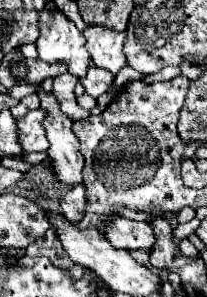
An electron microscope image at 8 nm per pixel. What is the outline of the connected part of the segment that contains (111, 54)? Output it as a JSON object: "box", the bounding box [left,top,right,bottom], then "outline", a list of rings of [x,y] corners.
{"box":[84,26,126,74],"outline":[[[88,26],[84,30],[84,36],[86,36],[86,50],[90,52],[90,58],[98,68],[118,74],[126,66],[122,54],[122,44],[126,40],[124,32],[114,32],[106,26]]]}

